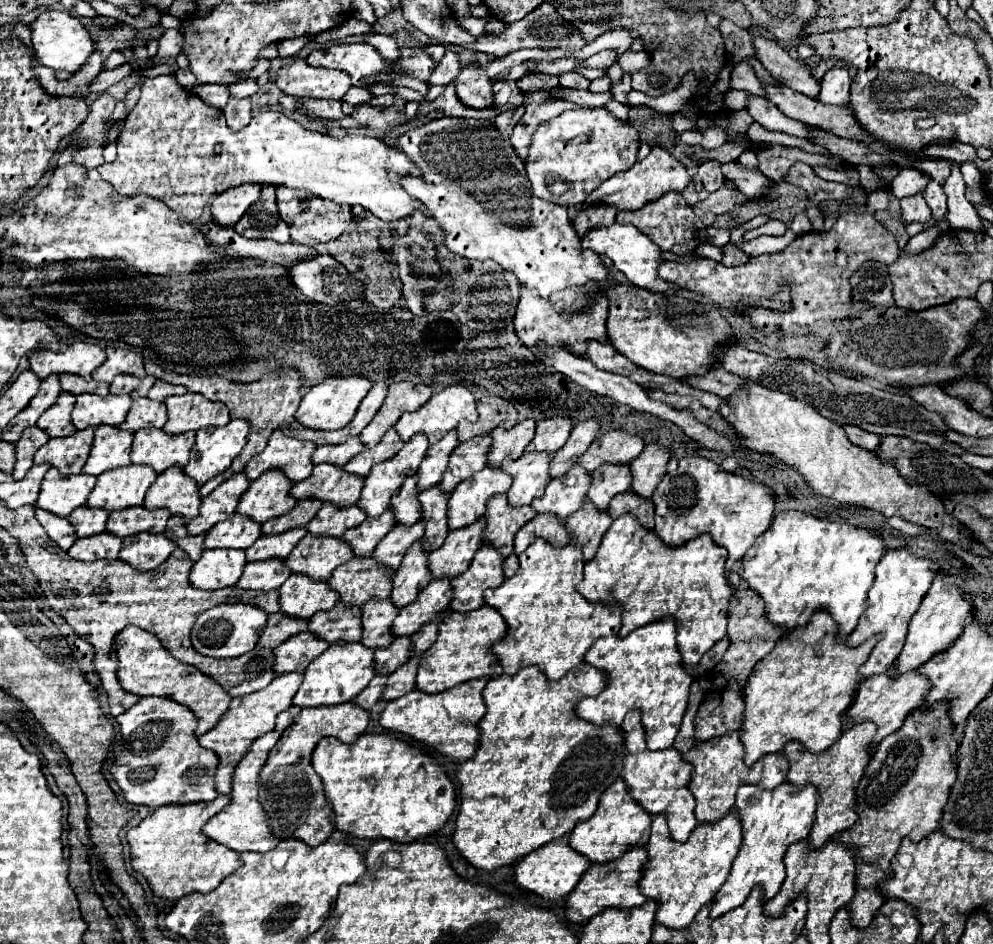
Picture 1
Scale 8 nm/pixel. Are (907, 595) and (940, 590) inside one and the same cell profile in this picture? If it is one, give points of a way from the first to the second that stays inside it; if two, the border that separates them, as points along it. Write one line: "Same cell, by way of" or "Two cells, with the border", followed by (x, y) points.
Two cells, with the border (894, 665), (895, 660), (897, 660), (905, 645), (909, 624), (915, 612), (921, 607), (923, 598), (927, 595), (933, 580), (936, 578), (936, 573)

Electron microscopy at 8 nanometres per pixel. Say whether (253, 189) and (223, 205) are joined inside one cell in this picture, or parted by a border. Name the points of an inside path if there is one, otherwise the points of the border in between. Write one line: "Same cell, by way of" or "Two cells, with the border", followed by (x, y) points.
Same cell, by way of (237, 211)

